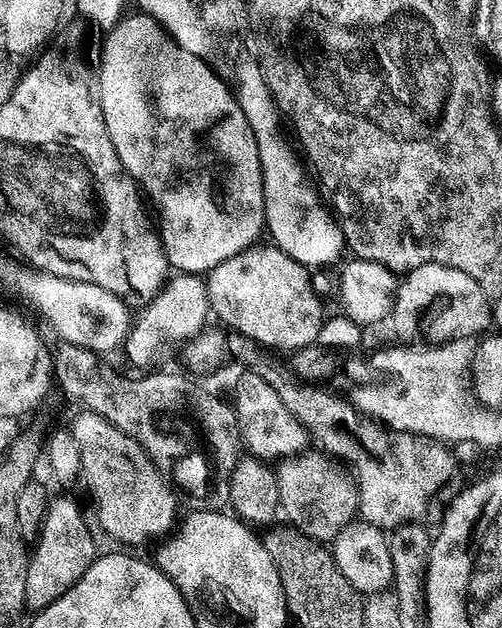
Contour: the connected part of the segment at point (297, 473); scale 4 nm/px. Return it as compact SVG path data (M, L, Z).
M311 449L283 457L276 463L281 501L279 510L283 518L285 514L284 521L288 525L325 544L358 517L357 483L352 473L338 459L320 449Z

